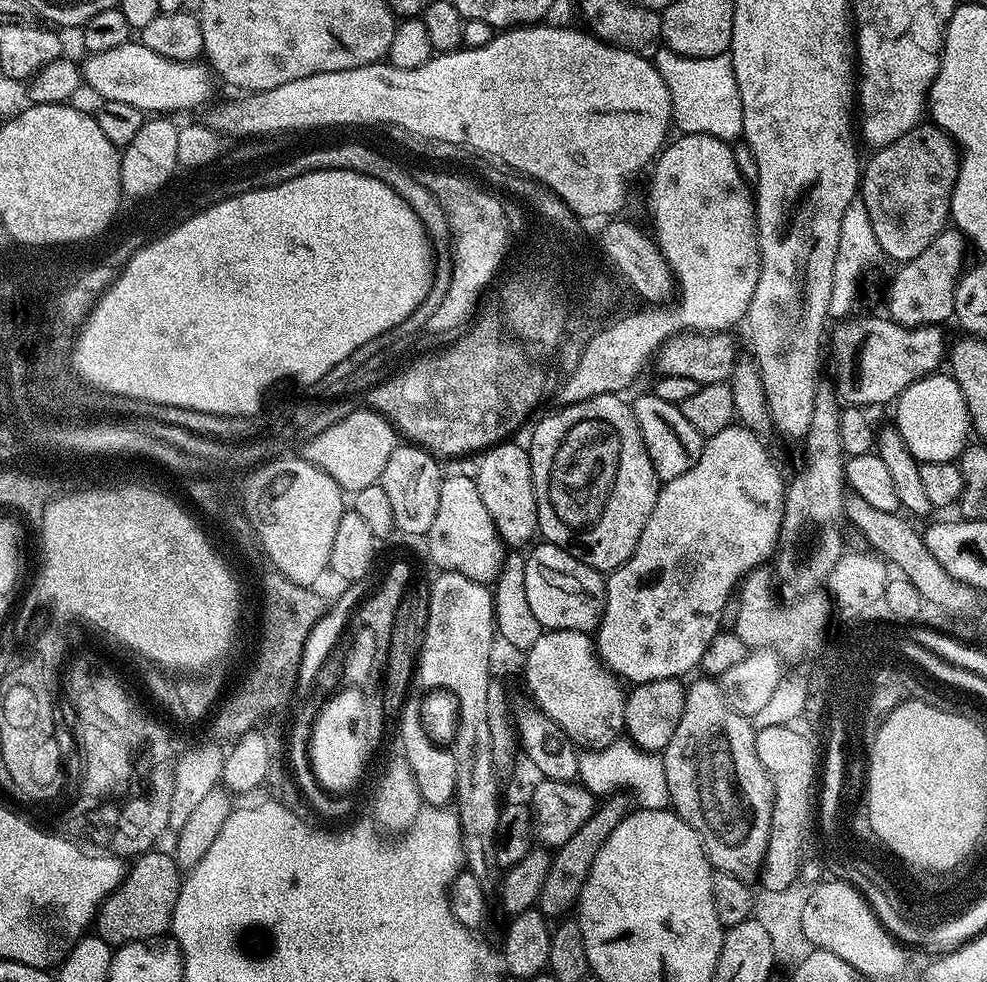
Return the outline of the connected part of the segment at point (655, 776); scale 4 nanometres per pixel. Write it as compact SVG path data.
M626 738L614 741L608 748L585 751L580 756L578 780L597 798L607 798L629 787L640 798L638 804L641 808L662 810L670 804L670 786L666 786L663 759L639 750Z

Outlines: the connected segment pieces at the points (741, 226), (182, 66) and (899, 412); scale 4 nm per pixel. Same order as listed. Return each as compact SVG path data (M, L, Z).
M706 134L677 137L656 157L651 169L652 181L648 184L651 231L678 285L678 296L680 292L680 305L672 320L692 334L727 332L747 317L754 286L758 286L760 239L756 237L754 192L738 172L733 149L725 141Z
M139 42L93 52L87 59L83 61L82 74L87 87L89 84L100 100L127 102L129 106L138 106L138 110L145 114L184 112L206 103L212 96L214 72L200 60L171 60L162 54L154 54L154 50Z
M940 375L923 376L911 384L894 404L895 431L904 439L913 456L921 462L953 462L970 440L970 421L962 390L951 375Z

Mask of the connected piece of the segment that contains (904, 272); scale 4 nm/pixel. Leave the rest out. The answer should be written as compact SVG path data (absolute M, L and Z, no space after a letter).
M945 227L944 231L938 233L934 242L918 254L918 258L905 260L899 265L896 277L892 280L892 285L888 288L888 309L887 315L896 324L901 324L904 328L930 328L933 326L947 325L947 320L953 319L952 311L954 310L954 290L956 281L960 279L962 269L965 267L964 261L964 244L966 248L966 237L963 232L955 227Z

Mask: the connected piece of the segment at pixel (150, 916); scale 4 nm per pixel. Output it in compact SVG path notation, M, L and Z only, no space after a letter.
M151 850L131 861L124 880L100 901L96 910L94 932L107 944L119 946L130 940L155 940L171 929L174 906L182 883L182 870L167 851Z

